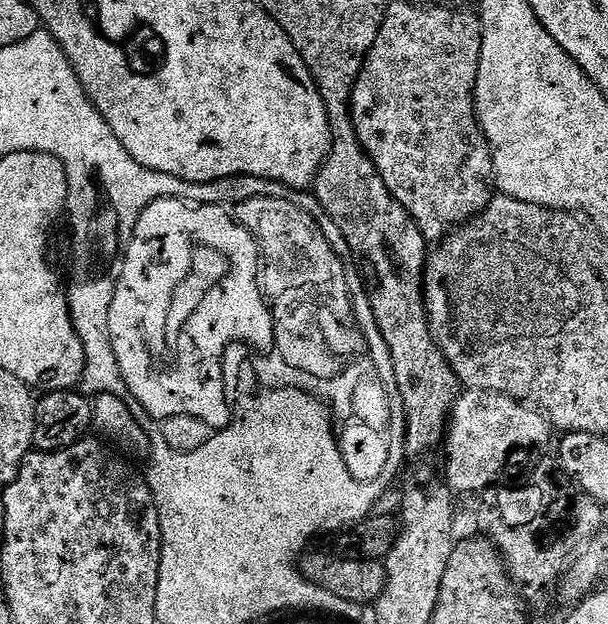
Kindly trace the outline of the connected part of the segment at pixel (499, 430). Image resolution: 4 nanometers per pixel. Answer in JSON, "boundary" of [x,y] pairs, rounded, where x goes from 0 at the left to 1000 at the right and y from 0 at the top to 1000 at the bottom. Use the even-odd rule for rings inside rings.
{"boundary":[[[775,623],[760,628],[745,647],[745,662],[729,708],[729,769],[747,792],[791,790],[824,758],[849,720],[883,720],[903,707],[903,670],[887,655],[826,630]]]}

